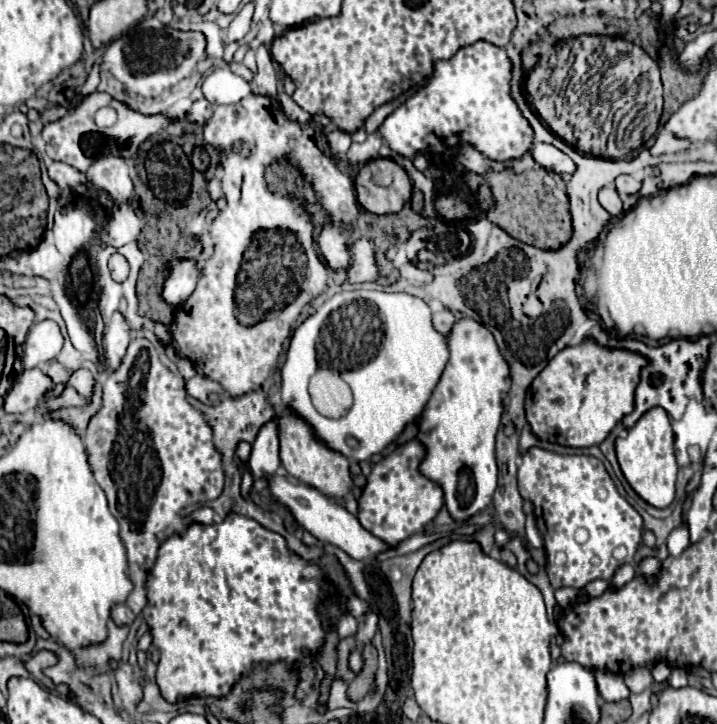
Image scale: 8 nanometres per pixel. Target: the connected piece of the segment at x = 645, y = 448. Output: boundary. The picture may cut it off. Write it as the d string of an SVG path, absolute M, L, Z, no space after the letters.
M664 408L648 410L634 428L628 430L626 438L616 440L616 456L620 468L634 488L634 492L644 498L648 504L656 508L666 508L672 504L676 496L676 478L678 478L678 462L674 454L674 430L668 412Z

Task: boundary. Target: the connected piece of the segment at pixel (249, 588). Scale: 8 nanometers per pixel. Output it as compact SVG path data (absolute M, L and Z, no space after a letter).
M232 512L227 516L227 522L210 524L210 526L192 524L184 532L184 536L172 536L166 542L162 542L162 546L158 550L156 564L152 566L152 572L148 572L148 580L146 580L147 604L146 608L142 610L142 617L146 620L148 628L150 628L152 644L160 652L160 662L158 662L158 670L156 670L156 684L158 684L160 694L164 696L164 700L174 704L174 702L186 700L190 696L220 696L220 698L224 698L224 696L230 694L234 682L240 676L244 676L248 670L254 670L256 666L268 666L272 662L284 660L284 662L288 662L290 670L296 670L300 674L298 686L296 686L296 700L302 702L308 696L310 684L312 684L314 674L316 674L318 654L320 654L320 650L326 642L326 630L322 626L322 616L318 612L318 606L326 598L324 588L328 588L328 580L324 578L324 572L320 570L318 564L312 564L312 562L304 560L302 556L290 552L280 534L266 530L264 526L260 526L256 520L252 520L248 516Z

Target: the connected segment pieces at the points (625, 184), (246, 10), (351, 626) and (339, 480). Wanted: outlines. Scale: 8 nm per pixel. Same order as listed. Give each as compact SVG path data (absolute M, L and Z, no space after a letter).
M618 176L616 178L616 190L622 198L630 196L630 194L636 194L640 190L640 182L634 180L632 176Z
M246 4L246 6L236 14L236 18L232 20L230 30L228 30L228 38L230 38L230 40L242 40L242 38L248 34L250 22L252 22L252 14L254 14L254 6L252 6L252 4Z
M346 614L346 616L342 616L340 622L338 622L338 636L340 636L340 638L354 636L354 634L356 634L356 628L358 628L356 620L354 620L350 614Z
M288 408L280 412L280 460L290 476L320 490L328 498L344 498L352 488L348 460L340 452L334 452L318 442L312 428Z

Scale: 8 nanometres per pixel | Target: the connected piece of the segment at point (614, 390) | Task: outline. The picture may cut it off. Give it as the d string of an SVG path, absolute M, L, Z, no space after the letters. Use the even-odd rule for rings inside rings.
M586 338L576 346L560 350L536 376L526 396L526 418L532 432L548 442L558 442L572 448L600 444L612 428L632 412L634 392L640 382L640 370L648 364L638 352L624 348L606 348L596 340ZM554 400L562 400L556 404Z

